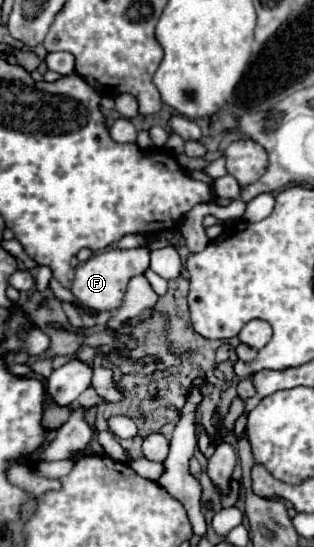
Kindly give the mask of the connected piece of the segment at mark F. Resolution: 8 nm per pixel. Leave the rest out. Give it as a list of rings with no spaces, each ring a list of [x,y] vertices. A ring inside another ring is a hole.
[[[134,247],[134,249],[106,249],[104,253],[98,253],[90,257],[86,263],[78,265],[76,277],[72,283],[72,295],[76,301],[88,309],[94,311],[112,311],[116,309],[126,293],[126,285],[134,275],[146,273],[150,261],[148,247]]]

